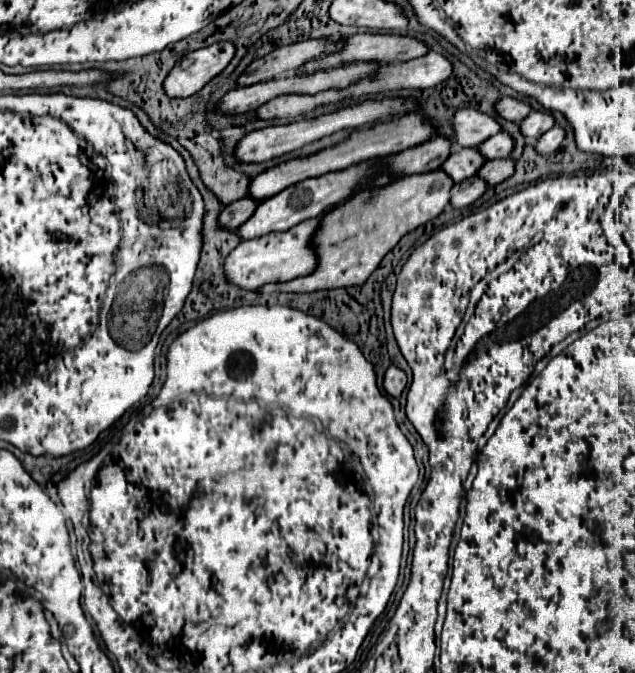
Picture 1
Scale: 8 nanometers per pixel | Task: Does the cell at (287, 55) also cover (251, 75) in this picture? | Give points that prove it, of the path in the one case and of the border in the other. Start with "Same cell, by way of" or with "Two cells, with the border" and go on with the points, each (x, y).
Same cell, by way of (270, 71)

